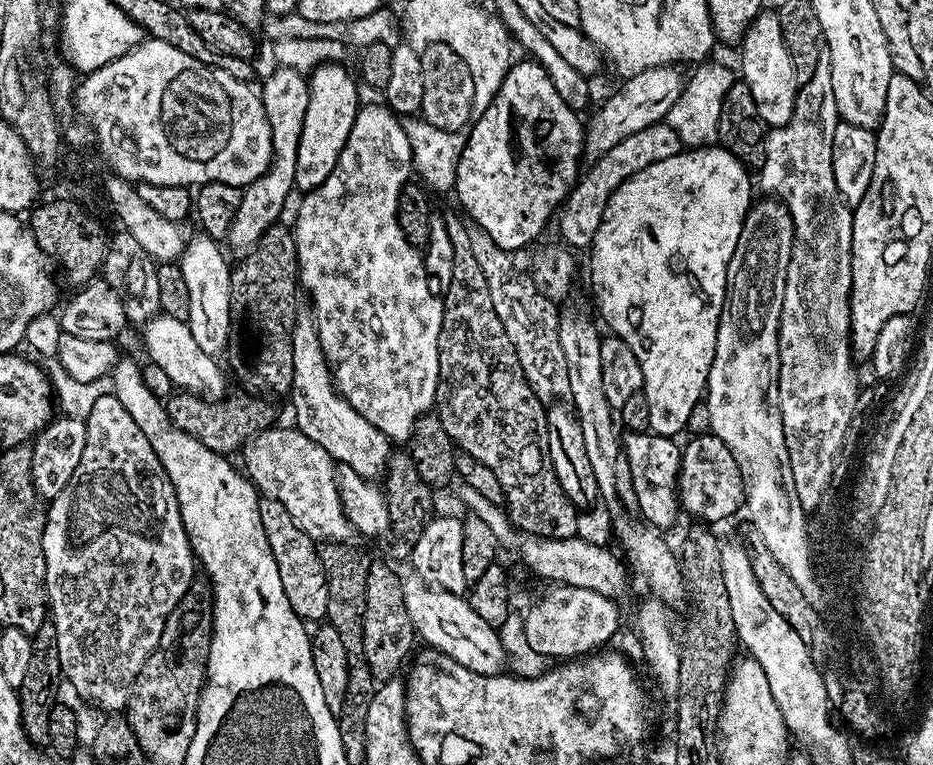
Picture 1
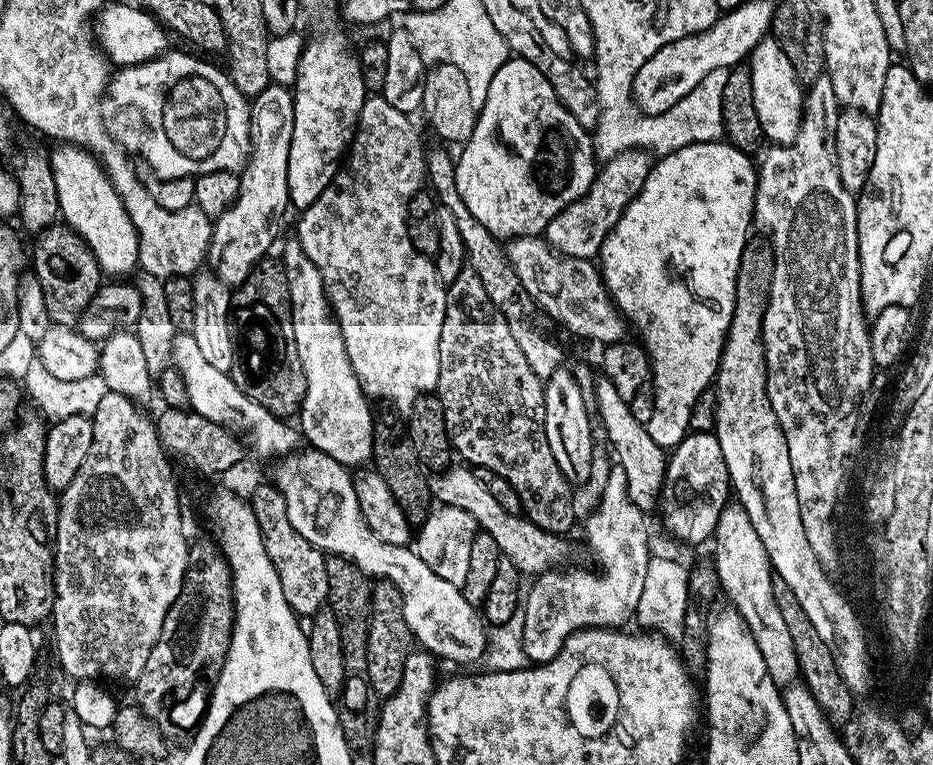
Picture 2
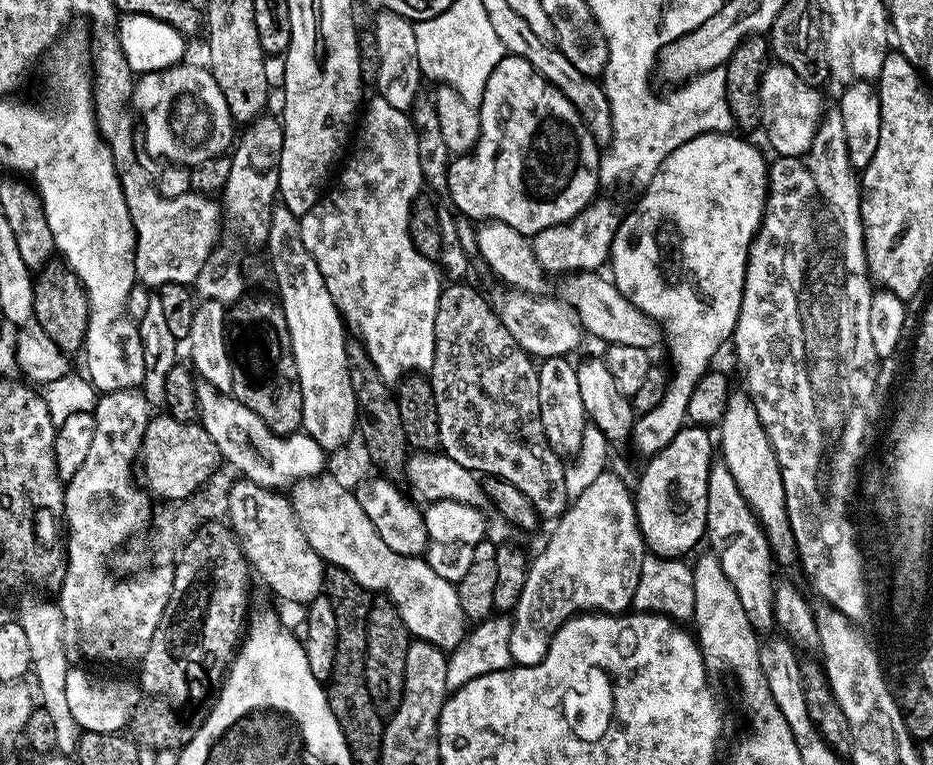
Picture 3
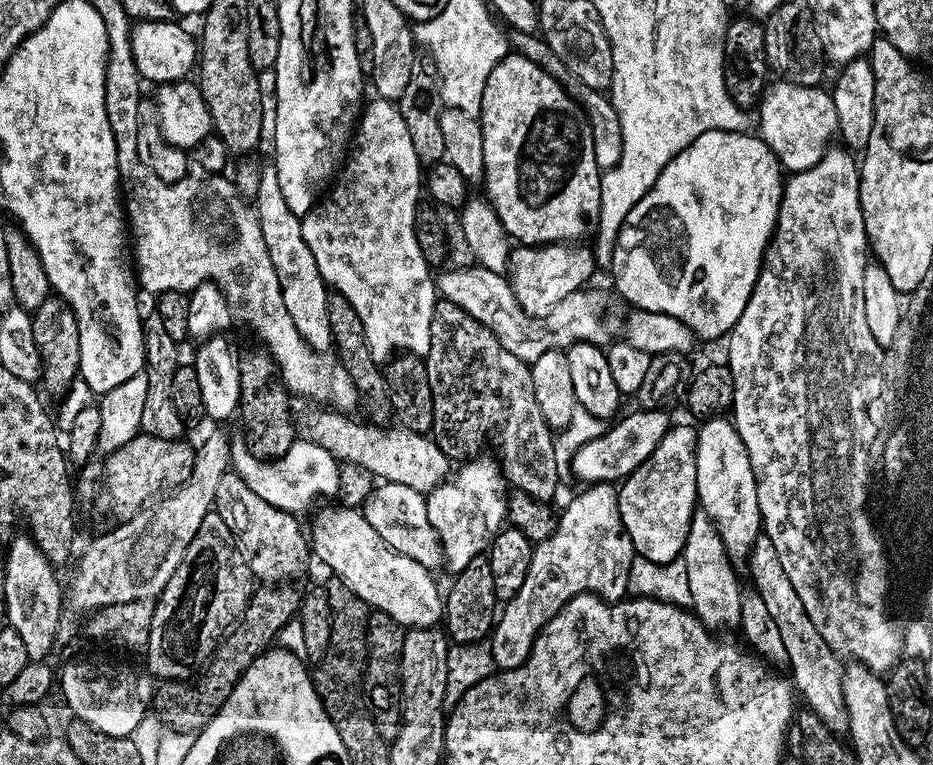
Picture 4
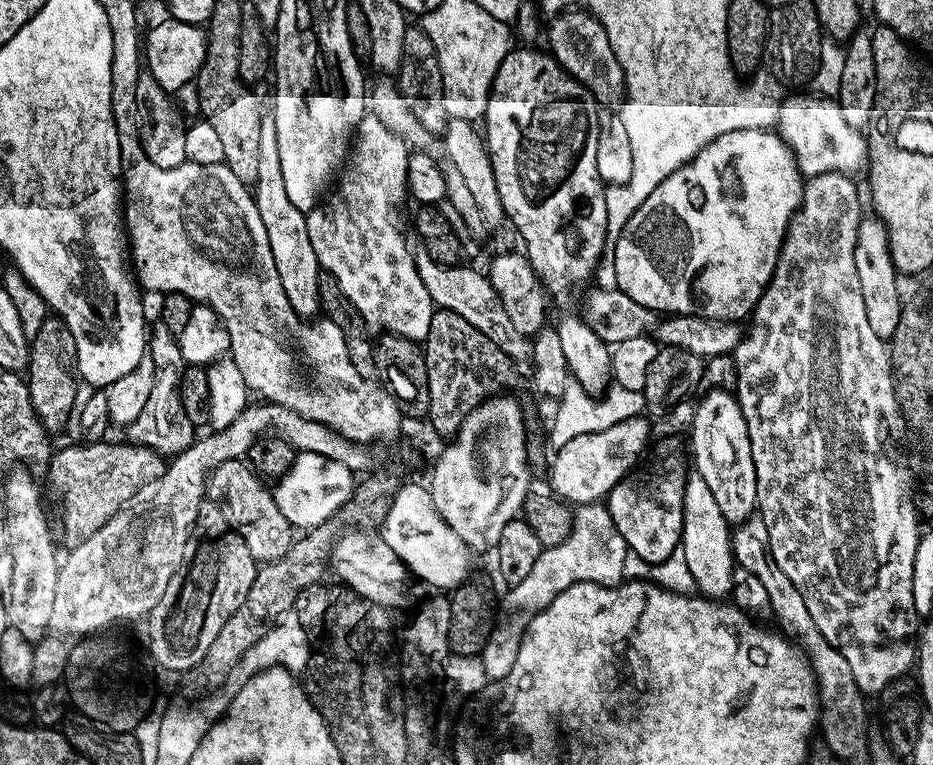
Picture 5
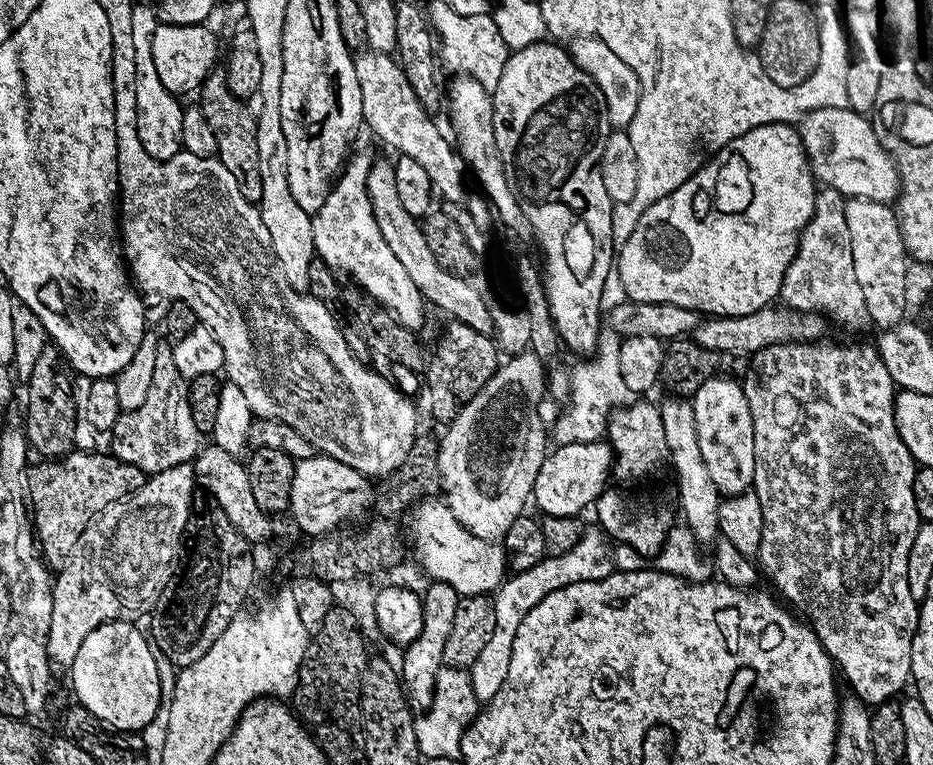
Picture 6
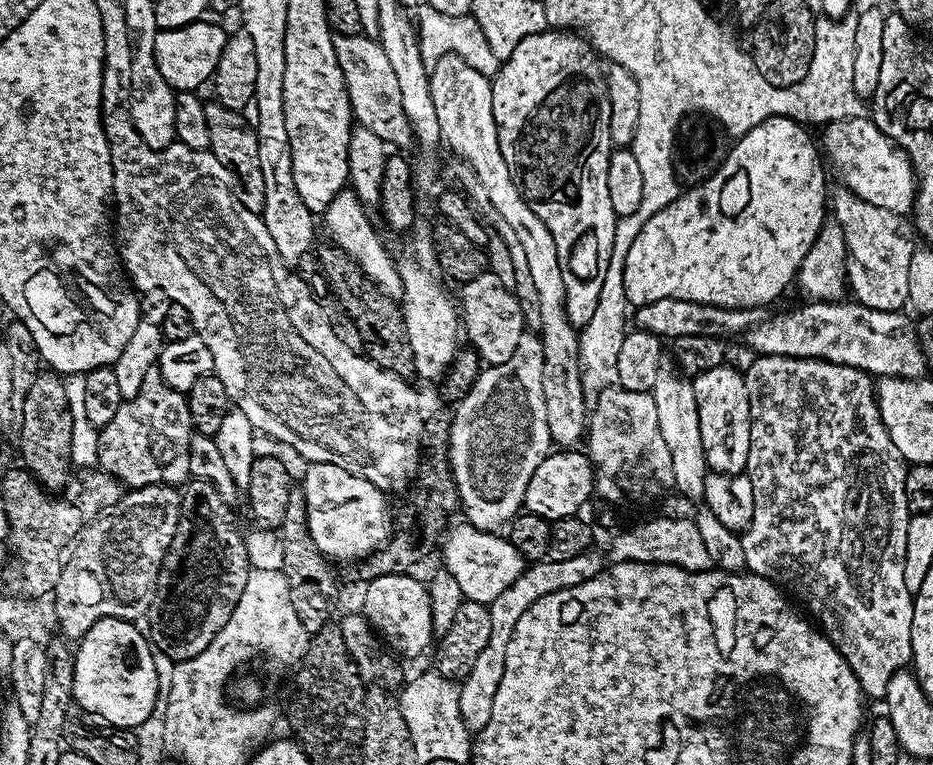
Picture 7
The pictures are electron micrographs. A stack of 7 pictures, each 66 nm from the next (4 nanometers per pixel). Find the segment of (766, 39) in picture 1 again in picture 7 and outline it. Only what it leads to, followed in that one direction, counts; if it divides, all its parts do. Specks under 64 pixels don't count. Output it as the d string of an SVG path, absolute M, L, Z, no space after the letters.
M859 116L853 120L834 120L823 125L822 152L829 169L836 171L839 183L849 188L858 198L870 202L870 206L882 206L901 214L913 211L916 198L916 173L906 153L871 120Z

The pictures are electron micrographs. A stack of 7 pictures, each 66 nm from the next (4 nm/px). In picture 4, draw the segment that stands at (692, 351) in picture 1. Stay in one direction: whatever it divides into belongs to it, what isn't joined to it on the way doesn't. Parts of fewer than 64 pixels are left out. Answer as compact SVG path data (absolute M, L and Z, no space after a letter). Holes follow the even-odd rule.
M722 129L704 132L686 150L682 150L675 158L665 166L662 174L650 186L650 190L630 210L630 214L624 219L624 227L620 229L616 245L614 246L614 258L612 259L611 275L616 275L616 288L629 300L633 309L661 312L678 318L695 333L697 337L712 340L715 336L727 337L742 310L746 310L746 302L750 302L750 296L758 282L760 268L764 265L764 254L768 245L772 242L772 233L776 230L776 219L780 213L780 200L784 197L785 173L782 165L770 150L770 146L759 135L748 136L747 131L724 132ZM664 410L635 411L629 416L621 415L620 424L613 423L604 435L594 438L587 444L587 447L576 451L572 458L576 480L584 480L585 485L620 482L635 468L642 466L642 462L646 462L646 458L650 458L650 454L654 454L654 446L658 446L658 442L662 442L662 438L669 430L670 419L668 420Z

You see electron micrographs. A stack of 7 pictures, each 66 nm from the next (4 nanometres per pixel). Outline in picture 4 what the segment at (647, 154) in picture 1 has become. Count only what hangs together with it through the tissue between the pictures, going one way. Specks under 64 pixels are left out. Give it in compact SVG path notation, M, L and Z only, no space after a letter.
M518 246L511 251L506 275L529 316L544 316L560 299L589 283L592 272L597 271L596 258L591 247L580 247L584 246Z

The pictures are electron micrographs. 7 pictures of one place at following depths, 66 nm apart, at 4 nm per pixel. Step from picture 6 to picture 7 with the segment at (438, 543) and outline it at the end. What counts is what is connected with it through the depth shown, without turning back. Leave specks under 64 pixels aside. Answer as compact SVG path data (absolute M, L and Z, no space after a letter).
M456 522L443 533L443 571L454 574L458 586L462 586L465 600L482 602L491 606L524 573L526 561L518 554L511 539L500 537L496 532L483 532L467 522Z

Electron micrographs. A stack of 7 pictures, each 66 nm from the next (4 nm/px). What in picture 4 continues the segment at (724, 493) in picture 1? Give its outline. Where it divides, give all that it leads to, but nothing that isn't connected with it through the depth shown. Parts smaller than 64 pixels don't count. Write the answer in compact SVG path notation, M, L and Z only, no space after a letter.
M673 423L662 442L654 446L654 454L619 485L618 506L624 517L624 532L630 534L632 548L639 559L668 564L683 553L692 516L698 510L696 433L695 427Z

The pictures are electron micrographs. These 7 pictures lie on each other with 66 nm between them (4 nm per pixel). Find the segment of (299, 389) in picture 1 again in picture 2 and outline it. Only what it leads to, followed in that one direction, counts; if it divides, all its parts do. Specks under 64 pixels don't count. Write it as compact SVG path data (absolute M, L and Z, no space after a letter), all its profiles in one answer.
M292 238L284 244L284 249L278 255L278 263L284 269L284 277L290 290L290 310L294 322L294 346L298 350L298 358L302 362L302 370L306 378L306 392L304 401L298 413L299 431L303 439L308 440L317 452L330 454L339 464L353 466L359 460L365 462L372 458L372 437L374 435L374 415L368 409L369 397L360 389L356 375L350 366L350 360L346 354L344 339L340 333L332 314L332 308L328 305L328 295L324 290L322 274L318 274L318 268L310 258L306 258L306 250L302 250L299 239Z

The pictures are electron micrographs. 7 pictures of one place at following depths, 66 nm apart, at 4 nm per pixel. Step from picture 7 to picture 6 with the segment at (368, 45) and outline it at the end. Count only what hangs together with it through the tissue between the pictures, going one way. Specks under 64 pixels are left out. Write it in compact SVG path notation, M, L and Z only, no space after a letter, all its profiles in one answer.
M359 51L354 57L355 73L362 93L364 124L399 155L418 162L431 179L433 189L442 200L462 204L466 196L462 172L466 170L463 157L453 143L440 132L436 121L425 111L413 92L399 61L389 53Z

